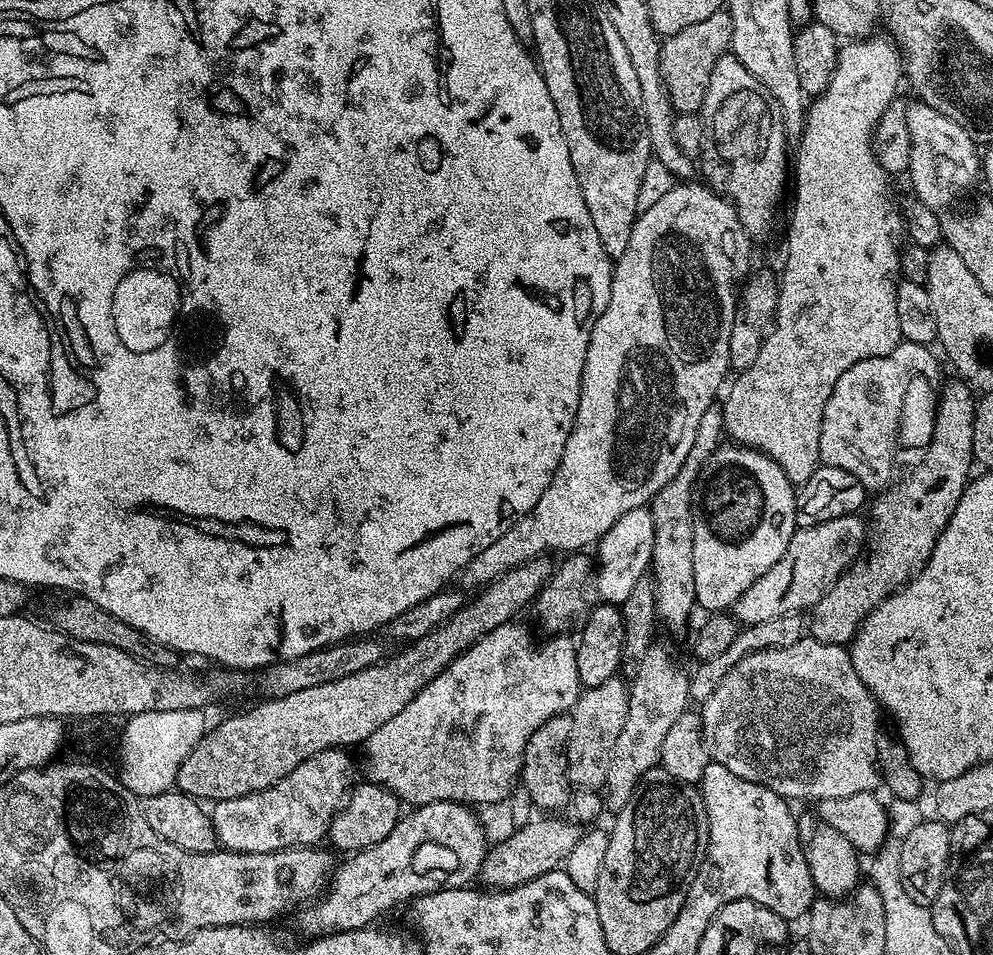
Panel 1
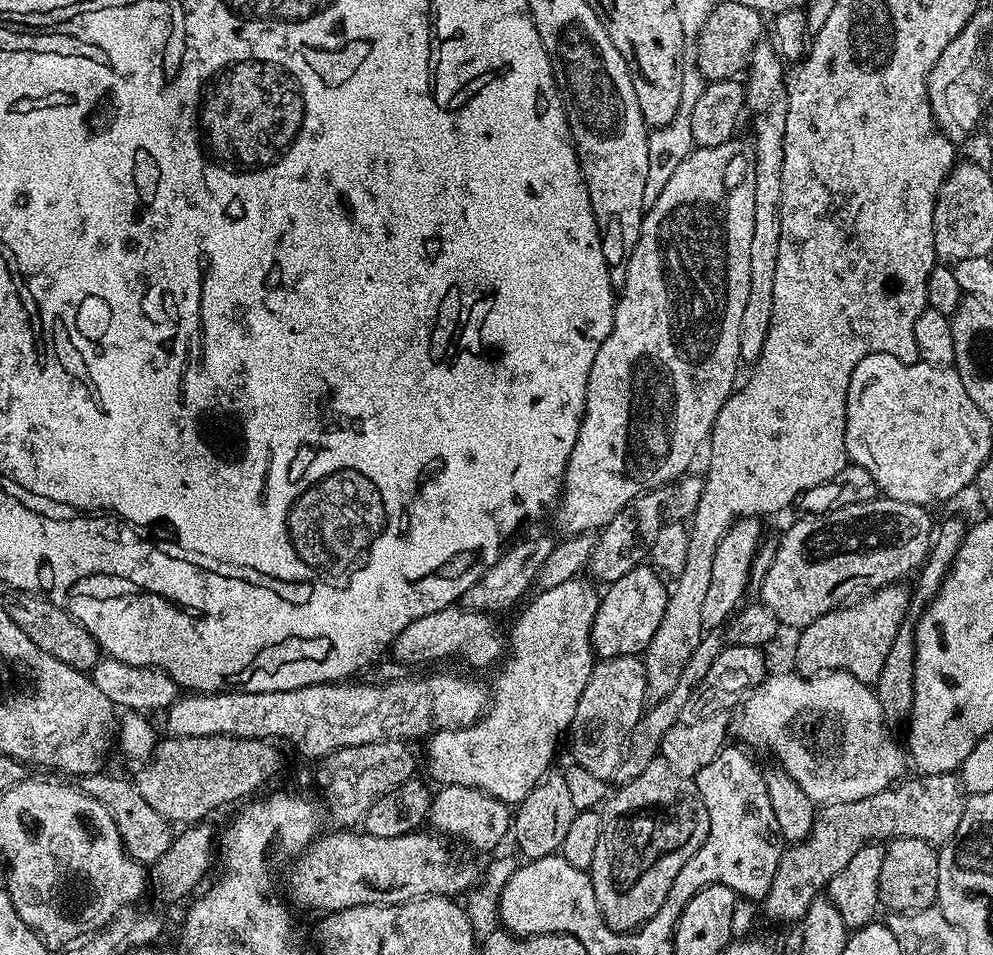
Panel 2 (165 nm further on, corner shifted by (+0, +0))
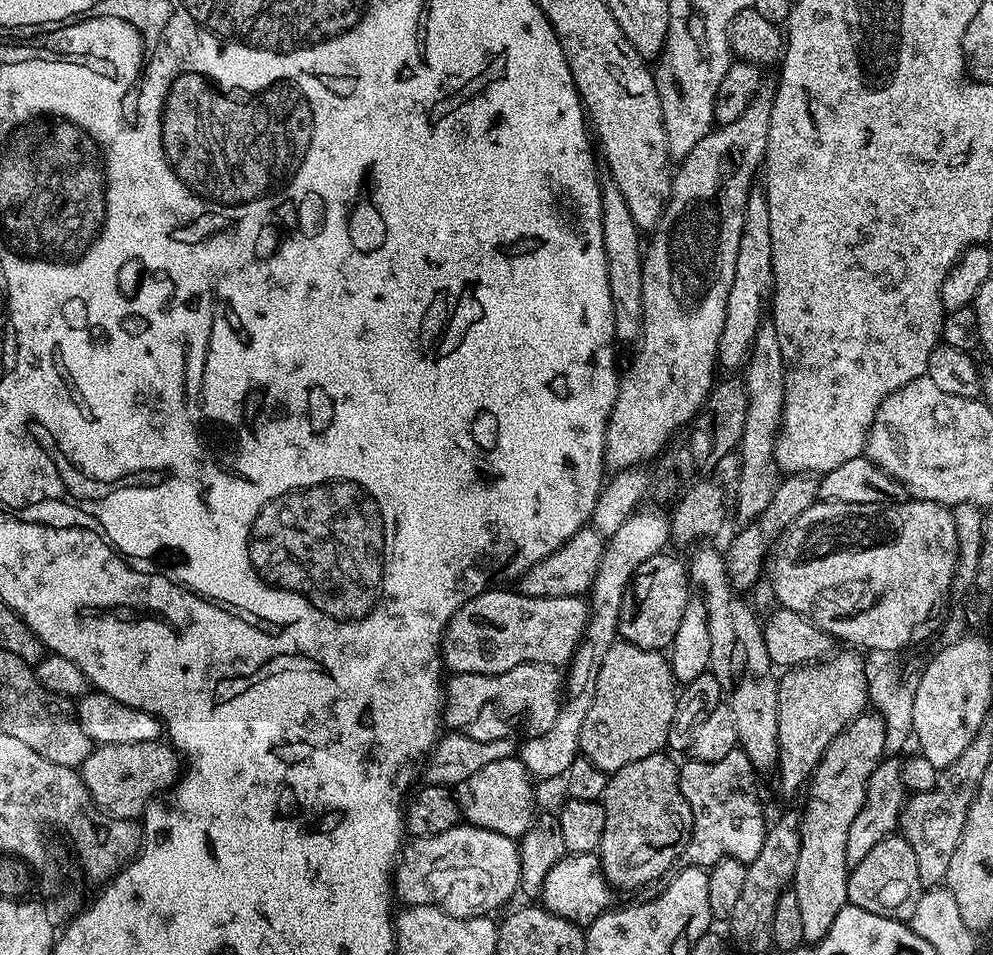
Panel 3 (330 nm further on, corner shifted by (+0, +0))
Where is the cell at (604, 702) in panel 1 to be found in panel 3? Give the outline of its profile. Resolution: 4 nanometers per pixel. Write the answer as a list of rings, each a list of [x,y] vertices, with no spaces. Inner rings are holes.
[[[617,639],[600,659],[594,698],[590,702],[590,710],[586,710],[586,718],[582,718],[580,752],[594,762],[594,766],[611,774],[622,770],[622,766],[630,766],[630,762],[638,762],[638,758],[661,751],[668,742],[677,695],[678,682],[672,676],[669,657],[663,651],[646,650],[642,646],[634,646],[629,640]]]

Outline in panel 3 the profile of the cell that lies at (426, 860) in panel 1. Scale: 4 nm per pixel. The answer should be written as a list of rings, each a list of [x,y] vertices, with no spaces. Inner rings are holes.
[[[515,755],[490,762],[490,766],[482,766],[482,770],[477,770],[470,774],[470,778],[455,785],[460,815],[475,828],[494,830],[494,834],[506,834],[513,838],[524,836],[538,815],[532,784],[533,777],[529,776],[526,766]]]

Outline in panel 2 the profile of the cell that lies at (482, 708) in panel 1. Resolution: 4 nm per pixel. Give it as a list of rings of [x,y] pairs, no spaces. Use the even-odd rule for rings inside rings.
[[[577,578],[570,582],[562,582],[562,586],[554,586],[553,588],[537,591],[535,595],[523,605],[523,608],[525,607],[524,613],[517,618],[516,625],[513,626],[512,632],[510,628],[510,635],[506,640],[506,655],[499,661],[498,667],[495,669],[495,672],[497,672],[496,677],[492,680],[493,692],[490,692],[490,707],[485,711],[483,717],[477,720],[475,724],[469,724],[467,728],[442,728],[440,731],[433,732],[427,737],[428,772],[437,780],[437,785],[453,784],[454,786],[470,786],[471,788],[482,790],[494,798],[498,798],[503,804],[518,806],[524,801],[526,794],[530,794],[530,790],[534,790],[536,785],[539,784],[545,776],[549,775],[551,768],[548,767],[551,766],[552,759],[556,756],[556,747],[559,746],[560,739],[562,739],[563,736],[565,739],[566,733],[571,729],[574,710],[578,710],[578,698],[582,698],[582,690],[586,690],[586,682],[592,673],[594,663],[594,653],[592,651],[592,623],[594,622],[594,614],[598,614],[600,598],[601,593],[598,591],[597,585],[593,583],[591,579]]]

